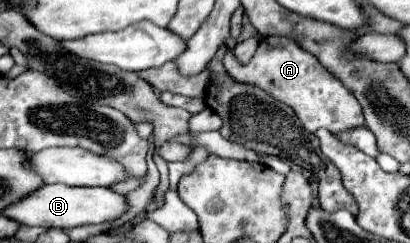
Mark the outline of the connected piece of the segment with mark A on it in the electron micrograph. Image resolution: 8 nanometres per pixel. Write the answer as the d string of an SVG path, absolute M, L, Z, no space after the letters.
M265 37L247 65L241 65L237 57L227 51L223 65L233 79L239 79L241 83L255 83L257 87L263 87L263 91L267 91L271 97L293 107L303 127L311 133L321 127L329 129L331 133L365 127L363 109L355 95L339 79L335 79L335 75L325 71L309 51L301 49L297 41L289 37Z

